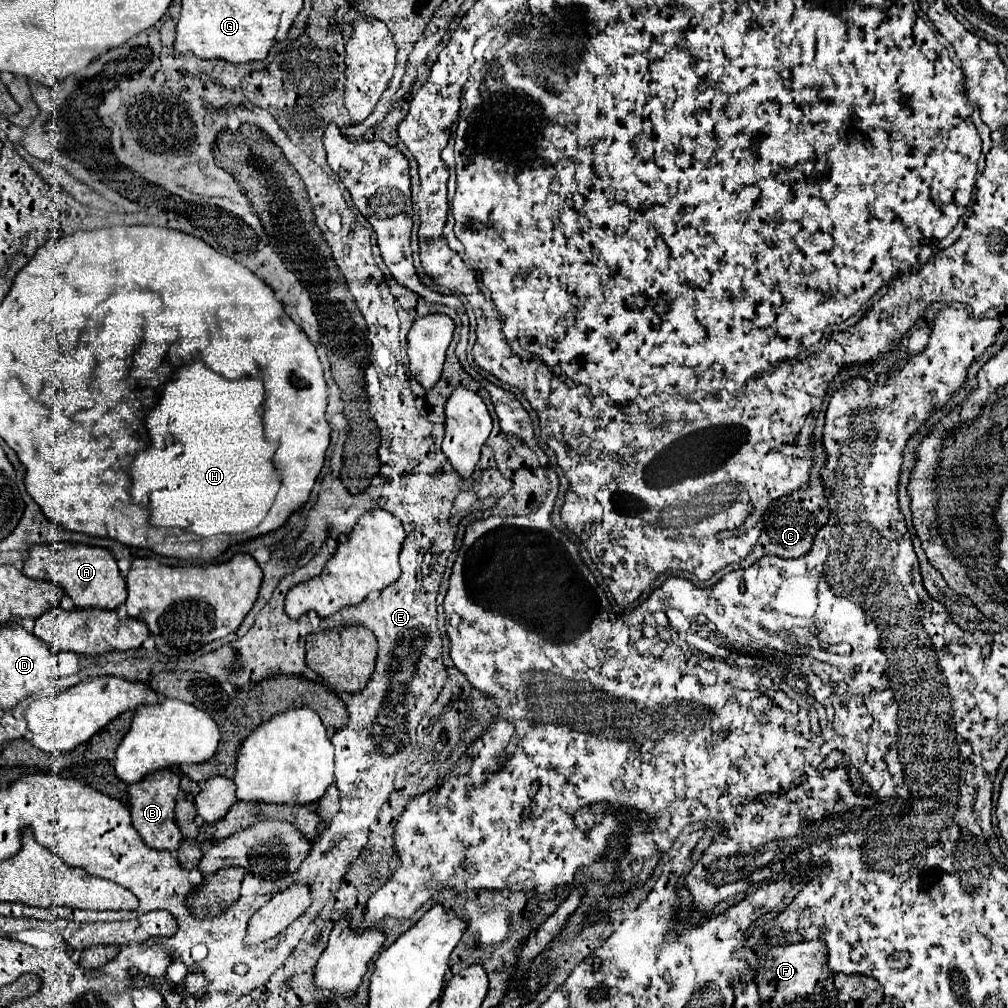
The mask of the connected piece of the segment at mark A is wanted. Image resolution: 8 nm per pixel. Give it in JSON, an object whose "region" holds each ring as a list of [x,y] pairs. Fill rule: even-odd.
{"region":[[[80,543],[58,545],[34,545],[28,551],[22,573],[30,579],[50,581],[58,585],[68,597],[72,597],[78,609],[108,609],[114,611],[126,601],[126,581],[118,571],[116,559],[108,549],[88,547]]]}

